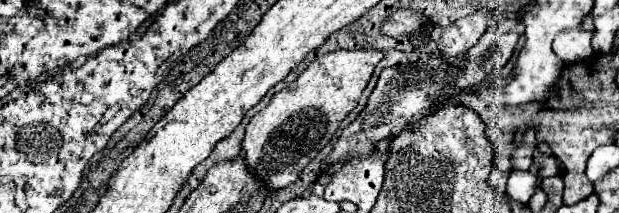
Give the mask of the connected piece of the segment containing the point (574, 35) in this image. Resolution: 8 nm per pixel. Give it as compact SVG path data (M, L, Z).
M581 26L575 28L575 30L561 32L561 34L555 38L555 44L553 44L555 54L557 54L561 60L583 62L583 60L587 60L587 58L593 56L591 36L593 36L593 32L587 32L587 30L583 30Z

